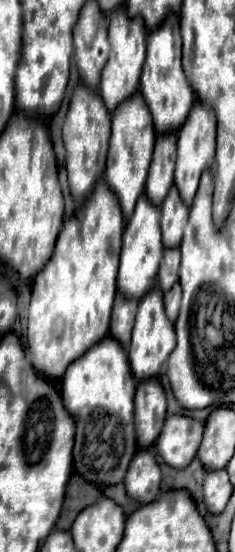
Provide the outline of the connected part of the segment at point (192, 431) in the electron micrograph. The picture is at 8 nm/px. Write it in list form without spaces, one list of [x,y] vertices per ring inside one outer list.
[[[172,414],[156,440],[156,450],[162,460],[174,468],[184,468],[192,462],[202,442],[204,424],[196,418]]]

